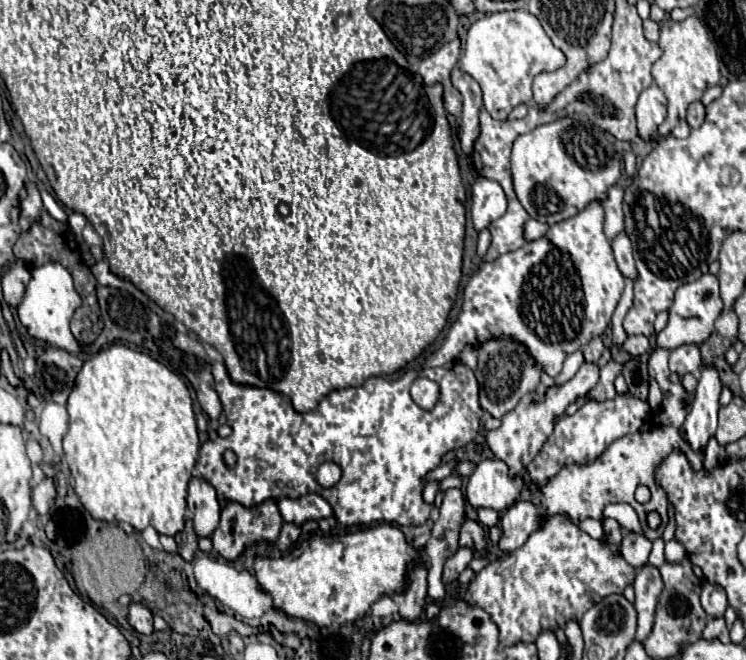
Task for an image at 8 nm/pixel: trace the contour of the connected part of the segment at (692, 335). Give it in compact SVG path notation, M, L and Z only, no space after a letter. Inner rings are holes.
M707 273L701 279L679 287L679 291L675 293L675 303L669 309L667 327L655 335L657 347L671 351L671 349L677 349L677 347L687 345L687 343L699 343L701 345L711 335L713 323L719 317L721 309L723 309L723 301L719 297L719 281L715 275Z

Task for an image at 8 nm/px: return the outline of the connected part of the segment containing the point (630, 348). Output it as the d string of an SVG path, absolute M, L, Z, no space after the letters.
M633 335L627 337L627 341L623 343L623 349L631 355L631 357L643 357L649 351L649 339L645 335Z

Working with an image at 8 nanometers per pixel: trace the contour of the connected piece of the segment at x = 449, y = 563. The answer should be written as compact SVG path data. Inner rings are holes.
M459 547L459 551L455 555L451 555L445 561L445 569L443 569L443 583L451 583L459 577L459 573L469 565L469 561L473 559L473 551L469 547Z

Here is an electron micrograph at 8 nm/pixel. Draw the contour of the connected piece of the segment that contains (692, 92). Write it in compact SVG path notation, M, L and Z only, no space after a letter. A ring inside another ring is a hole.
M687 17L683 21L673 21L665 19L661 23L661 37L659 37L659 47L663 49L661 59L653 65L653 79L655 83L663 89L667 101L669 101L669 115L657 131L653 140L660 136L667 136L677 125L677 119L685 117L687 105L693 101L699 101L703 91L709 85L717 85L721 78L719 54L711 35L707 33L705 25L699 21L699 17Z

